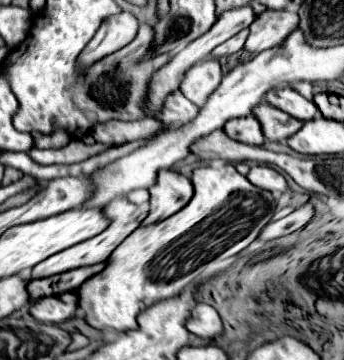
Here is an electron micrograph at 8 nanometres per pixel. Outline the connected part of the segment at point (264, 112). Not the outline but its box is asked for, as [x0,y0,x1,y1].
[253,104,303,142]

